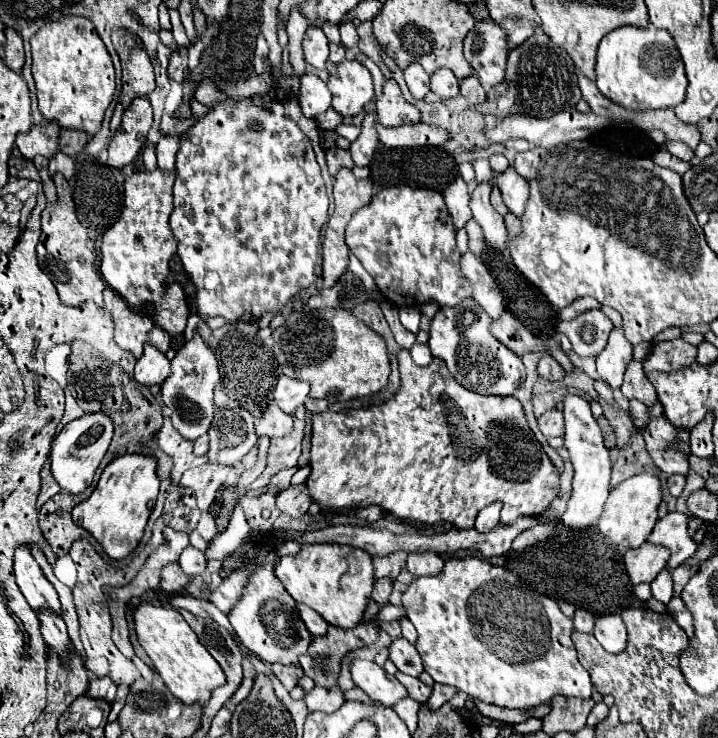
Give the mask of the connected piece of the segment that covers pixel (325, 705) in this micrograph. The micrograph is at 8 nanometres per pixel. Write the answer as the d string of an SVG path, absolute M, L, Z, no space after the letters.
M313 687L305 695L305 703L309 711L323 711L323 713L333 713L343 705L343 691L339 687L325 689L325 687Z

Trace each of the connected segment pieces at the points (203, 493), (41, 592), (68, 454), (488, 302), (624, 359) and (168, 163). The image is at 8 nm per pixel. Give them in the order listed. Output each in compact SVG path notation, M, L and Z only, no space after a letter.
M205 463L201 467L195 467L195 469L185 471L179 485L193 489L195 495L197 495L199 509L205 511L213 503L215 493L223 487L227 473L229 473L229 467L227 465L221 465L221 463L215 463L215 465L213 463Z
M19 545L15 549L13 575L15 575L15 581L17 581L23 597L35 611L39 611L41 607L51 607L53 611L61 613L57 591L47 581L41 567L35 563L29 545Z
M103 413L83 415L61 429L61 433L51 443L49 461L51 461L51 473L63 491L81 493L91 485L95 469L99 467L103 455L107 453L111 437L113 437L113 423Z
M471 251L461 255L461 273L473 285L471 297L489 313L489 317L501 315L505 311L505 299L501 289L497 287L487 267Z
M613 329L605 349L595 357L599 377L609 383L611 389L619 389L627 363L633 359L633 345L625 339L621 329Z
M165 133L161 137L161 141L157 143L157 165L171 171L171 167L175 167L175 155L179 149L179 141L181 135L169 135Z

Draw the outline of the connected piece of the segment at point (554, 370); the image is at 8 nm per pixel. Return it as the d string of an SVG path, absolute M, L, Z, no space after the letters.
M539 359L537 373L539 373L539 377L543 377L547 381L561 381L565 377L563 367L555 359Z

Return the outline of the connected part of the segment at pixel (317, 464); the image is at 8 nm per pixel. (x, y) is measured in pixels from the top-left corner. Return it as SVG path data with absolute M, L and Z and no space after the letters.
M401 349L397 359L401 387L389 401L365 409L313 415L309 497L323 509L379 505L399 519L427 525L447 521L457 529L471 529L477 513L495 501L503 503L503 523L547 511L559 493L559 471L531 435L521 403L515 397L491 397L467 391L455 381L441 359L419 367L407 349Z

